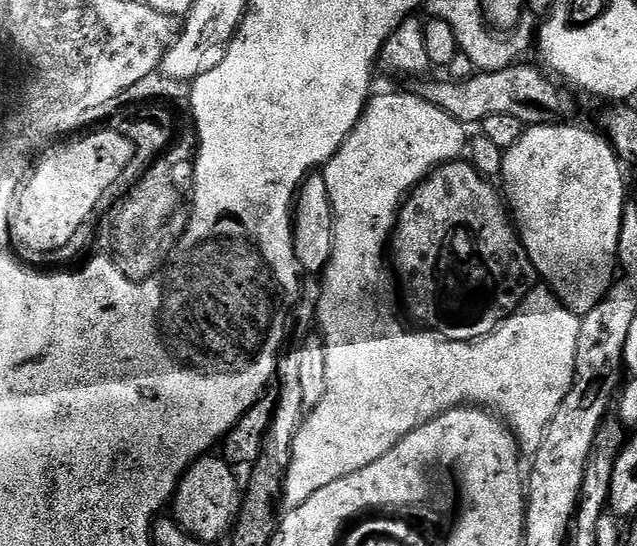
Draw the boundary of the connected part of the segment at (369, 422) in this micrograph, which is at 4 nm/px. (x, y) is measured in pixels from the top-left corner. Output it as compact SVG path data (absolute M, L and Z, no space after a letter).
M384 93L381 97L373 96L369 100L368 104L364 106L364 113L360 117L360 122L354 127L354 131L345 139L340 150L332 156L327 165L323 166L322 176L326 183L326 191L332 204L332 210L334 211L334 227L332 228L334 231L334 251L339 260L352 261L352 270L349 271L348 277L344 277L340 281L340 309L332 309L328 313L328 325L332 330L329 331L328 335L326 334L326 395L305 416L304 422L300 425L298 435L294 439L290 467L286 471L286 479L284 480L282 505L285 510L290 510L302 503L306 503L306 499L310 499L310 495L314 495L314 491L322 491L322 487L328 486L329 483L334 483L334 479L346 479L346 475L354 475L358 471L362 471L362 467L370 467L370 463L382 459L382 455L386 455L386 451L393 449L406 435L410 435L420 425L426 424L427 421L433 421L434 418L447 412L448 409L483 407L485 410L491 411L507 424L513 437L516 438L517 445L520 446L525 454L535 454L536 448L540 446L542 439L546 435L546 427L550 423L550 419L554 419L554 411L558 411L562 399L566 399L566 395L570 391L572 380L574 379L574 355L578 351L580 317L571 313L556 298L555 293L547 288L533 288L528 296L524 298L519 310L511 313L490 336L484 337L481 341L446 341L428 331L417 331L415 328L412 328L413 330L407 329L400 322L399 315L396 314L396 293L392 290L391 279L384 277L386 261L385 258L384 261L380 258L380 253L387 254L389 252L392 235L396 231L396 222L400 215L400 207L404 204L408 194L425 177L429 177L434 170L440 168L441 165L447 165L449 161L455 161L465 156L466 146L469 144L470 137L464 133L467 133L465 126L461 125L458 119L446 115L446 111L442 111L434 103L424 100L423 96L416 94L415 97L412 93Z

